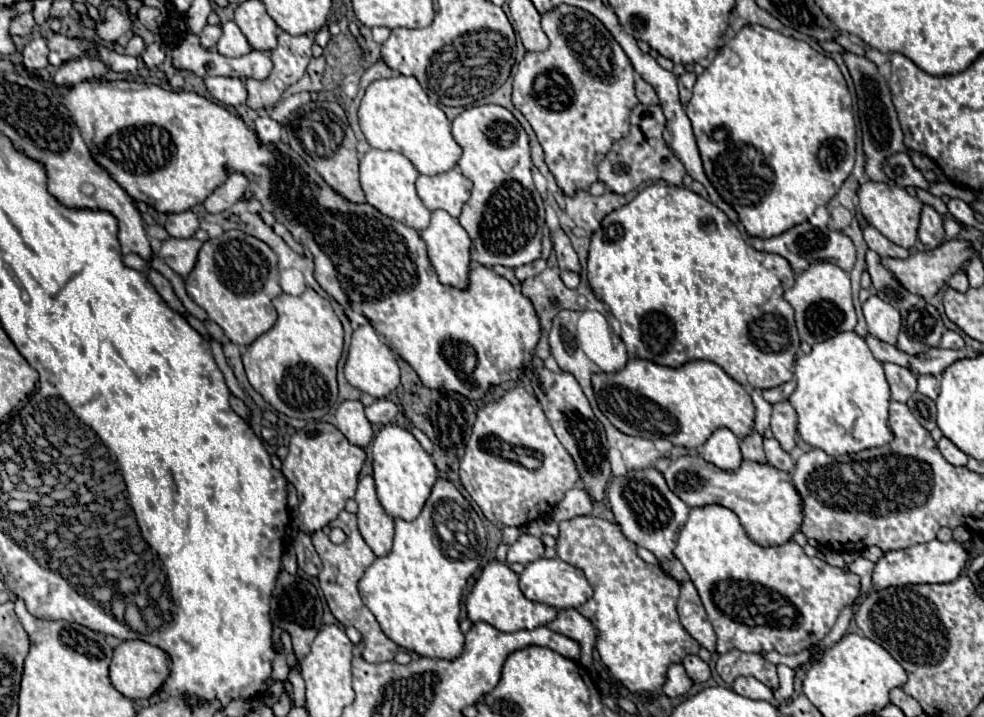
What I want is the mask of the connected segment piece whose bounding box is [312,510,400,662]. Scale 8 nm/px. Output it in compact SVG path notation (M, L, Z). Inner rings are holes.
M342 512L336 520L332 520L324 530L320 532L314 532L312 534L312 544L316 548L316 552L320 554L322 558L322 570L318 574L318 580L320 580L320 588L326 596L326 602L328 602L328 608L330 612L334 614L334 618L342 624L342 626L354 626L362 638L364 638L364 652L362 652L362 658L366 662L386 662L386 660L394 660L396 652L400 650L380 628L380 624L376 622L374 614L364 606L360 594L358 594L358 580L362 576L362 572L374 562L374 552L370 550L370 546L364 542L360 530L358 530L358 524L356 524L356 514L350 514L350 512ZM330 528L342 528L344 534L346 534L346 540L342 544L332 544L330 538L328 538L328 532Z

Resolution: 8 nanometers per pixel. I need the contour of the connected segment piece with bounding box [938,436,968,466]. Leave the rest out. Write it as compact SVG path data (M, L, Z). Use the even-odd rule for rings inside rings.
M940 438L940 442L938 442L938 448L940 448L940 452L942 452L942 456L950 462L950 464L954 464L954 466L966 466L966 462L968 462L968 456L956 446L956 444L952 444L948 438Z

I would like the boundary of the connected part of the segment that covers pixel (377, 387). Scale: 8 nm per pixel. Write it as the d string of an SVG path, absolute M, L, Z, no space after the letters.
M370 324L354 330L352 342L348 348L348 358L344 364L344 376L354 388L358 388L374 398L386 398L390 392L394 392L398 388L398 384L400 384L398 362L390 350L390 346L376 334L376 330Z

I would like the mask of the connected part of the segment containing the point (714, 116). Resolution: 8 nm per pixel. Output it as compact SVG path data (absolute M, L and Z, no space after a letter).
M746 24L738 34L734 34L720 48L716 58L710 62L710 66L698 76L694 90L692 90L692 98L686 104L686 114L692 120L692 128L694 128L698 150L700 150L700 156L704 162L706 176L710 178L710 182L714 184L718 194L738 212L740 222L742 222L744 230L748 232L748 236L772 238L772 236L778 236L800 222L806 222L818 206L826 206L830 202L830 198L840 190L842 182L846 180L846 176L854 168L856 126L854 126L854 114L852 114L852 98L850 98L850 92L846 88L846 82L844 82L844 76L842 76L838 64L832 58L810 48L806 42L784 36L776 30L764 28L760 24Z

